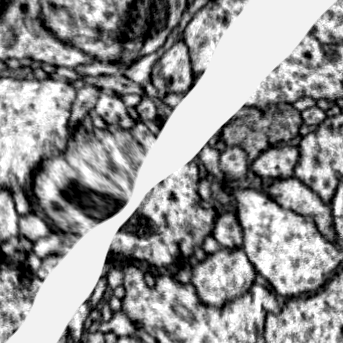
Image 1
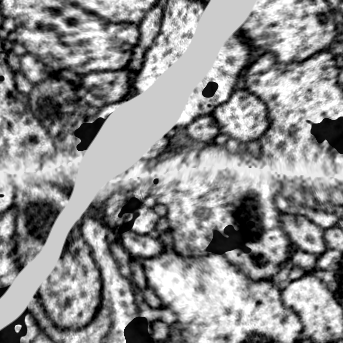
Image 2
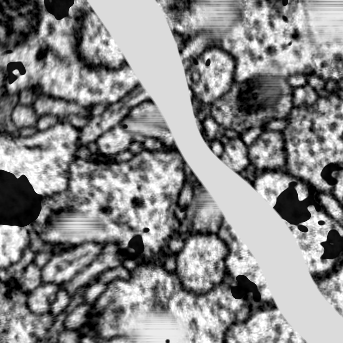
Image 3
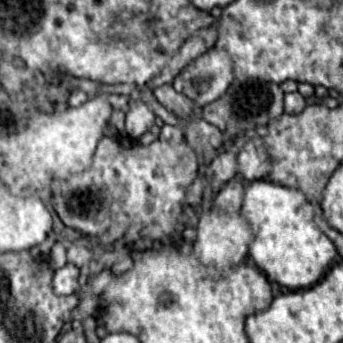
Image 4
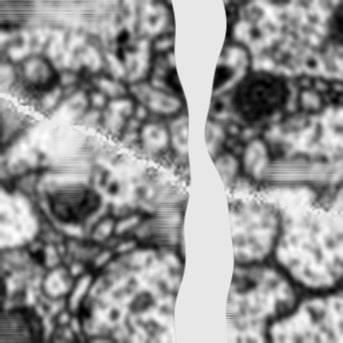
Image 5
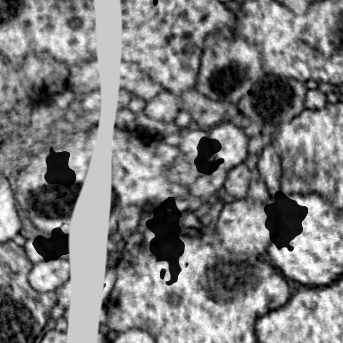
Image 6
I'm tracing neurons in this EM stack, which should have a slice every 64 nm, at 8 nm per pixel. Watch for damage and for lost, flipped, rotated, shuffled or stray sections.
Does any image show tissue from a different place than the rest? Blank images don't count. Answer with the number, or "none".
none

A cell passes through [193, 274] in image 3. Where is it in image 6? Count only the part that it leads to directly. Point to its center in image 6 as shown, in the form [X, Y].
[246, 227]

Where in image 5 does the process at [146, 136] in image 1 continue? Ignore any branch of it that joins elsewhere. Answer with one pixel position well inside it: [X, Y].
[110, 180]

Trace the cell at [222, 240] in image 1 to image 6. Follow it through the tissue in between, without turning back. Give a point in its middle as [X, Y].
[258, 192]

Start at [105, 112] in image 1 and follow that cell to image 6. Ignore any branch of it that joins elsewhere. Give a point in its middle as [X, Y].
[163, 109]

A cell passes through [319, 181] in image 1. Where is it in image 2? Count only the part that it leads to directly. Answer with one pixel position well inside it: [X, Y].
[69, 36]

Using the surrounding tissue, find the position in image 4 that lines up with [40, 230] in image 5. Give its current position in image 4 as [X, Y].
[50, 227]

